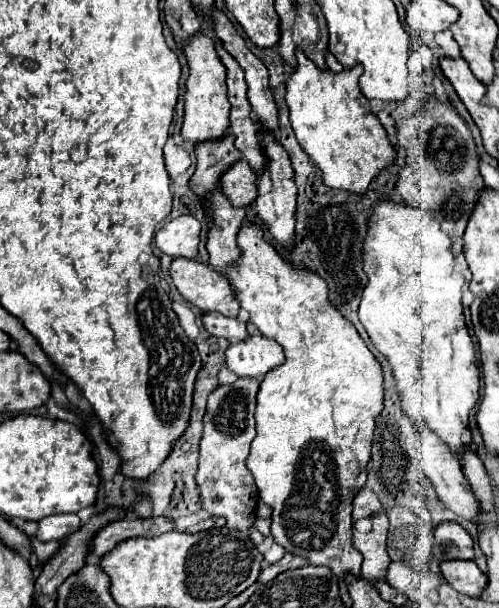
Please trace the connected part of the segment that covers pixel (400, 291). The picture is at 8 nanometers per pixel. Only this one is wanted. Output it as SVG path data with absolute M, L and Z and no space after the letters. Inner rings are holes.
M379 199L379 203L375 203L373 207L373 215L369 217L369 229L363 241L363 271L369 281L363 289L357 315L377 351L383 353L393 367L393 377L401 395L403 411L417 423L417 427L421 427L421 465L443 505L459 517L477 523L479 511L475 505L475 497L471 495L469 483L461 471L457 457L461 459L463 447L471 443L467 425L469 411L479 399L479 369L475 363L475 347L469 337L461 305L461 289L465 277L461 271L457 271L455 255L451 251L451 237L439 227L439 221L427 209L409 207L403 201L395 203L391 199Z

